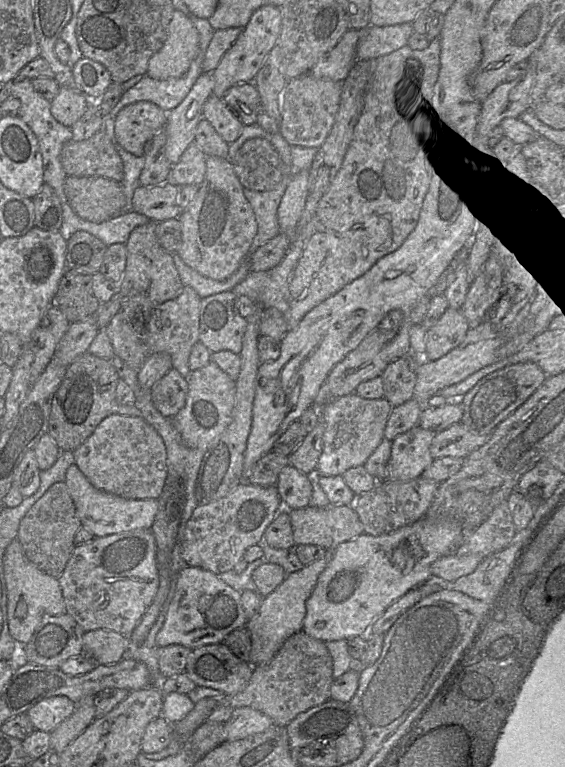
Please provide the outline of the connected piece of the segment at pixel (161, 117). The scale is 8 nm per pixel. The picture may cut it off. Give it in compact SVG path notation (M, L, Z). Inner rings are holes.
M149 101L125 106L115 117L116 144L134 156L144 156L155 135L164 130L167 114Z

